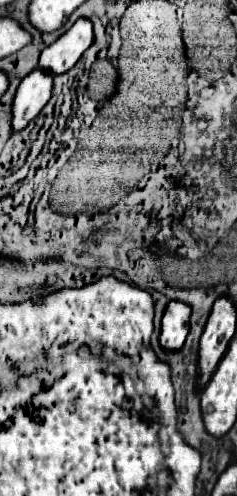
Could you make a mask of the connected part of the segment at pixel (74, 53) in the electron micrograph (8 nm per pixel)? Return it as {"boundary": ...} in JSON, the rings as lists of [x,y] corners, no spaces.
{"boundary":[[[78,18],[68,32],[64,32],[56,42],[42,50],[38,66],[50,70],[52,74],[70,70],[84,54],[84,50],[92,44],[92,38],[92,22],[88,18]]]}

